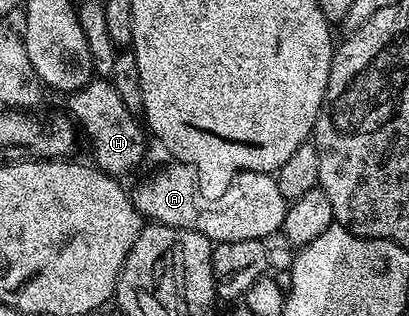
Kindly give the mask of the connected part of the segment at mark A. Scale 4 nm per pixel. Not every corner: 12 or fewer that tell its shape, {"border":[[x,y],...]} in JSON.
{"border":[[169,162],[135,188],[147,221],[214,244],[269,241],[288,202],[268,172],[237,172],[220,198]]}

